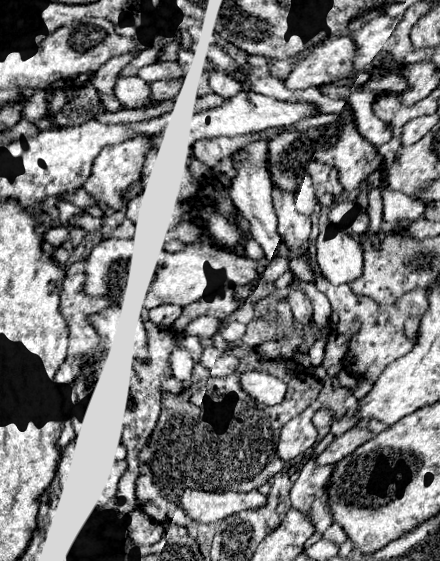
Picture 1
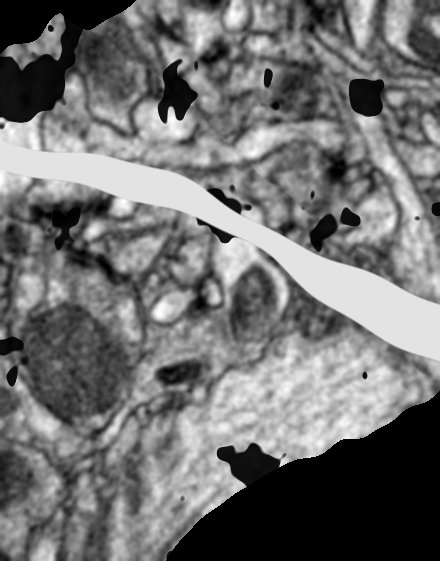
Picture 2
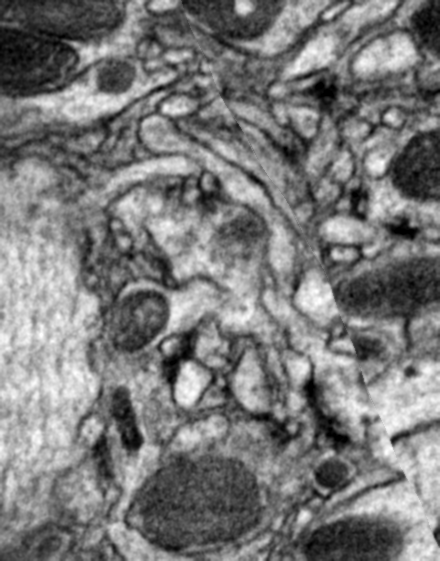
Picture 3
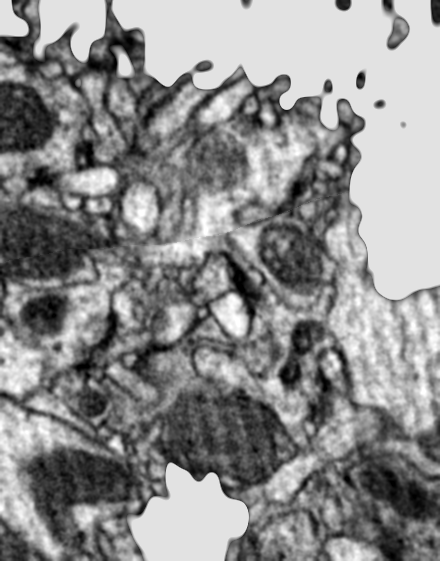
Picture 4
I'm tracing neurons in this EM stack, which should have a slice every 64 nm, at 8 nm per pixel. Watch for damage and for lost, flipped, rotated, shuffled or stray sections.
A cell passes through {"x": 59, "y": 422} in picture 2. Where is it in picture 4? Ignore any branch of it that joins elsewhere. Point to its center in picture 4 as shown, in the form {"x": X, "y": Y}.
{"x": 349, "y": 426}

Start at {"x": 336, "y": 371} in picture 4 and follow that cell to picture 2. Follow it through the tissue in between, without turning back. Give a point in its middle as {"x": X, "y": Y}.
{"x": 197, "y": 393}

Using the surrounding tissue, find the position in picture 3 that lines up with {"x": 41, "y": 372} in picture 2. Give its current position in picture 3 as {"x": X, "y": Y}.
{"x": 212, "y": 531}

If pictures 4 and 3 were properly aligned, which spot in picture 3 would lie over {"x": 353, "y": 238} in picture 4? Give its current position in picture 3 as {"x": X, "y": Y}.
{"x": 71, "y": 303}

